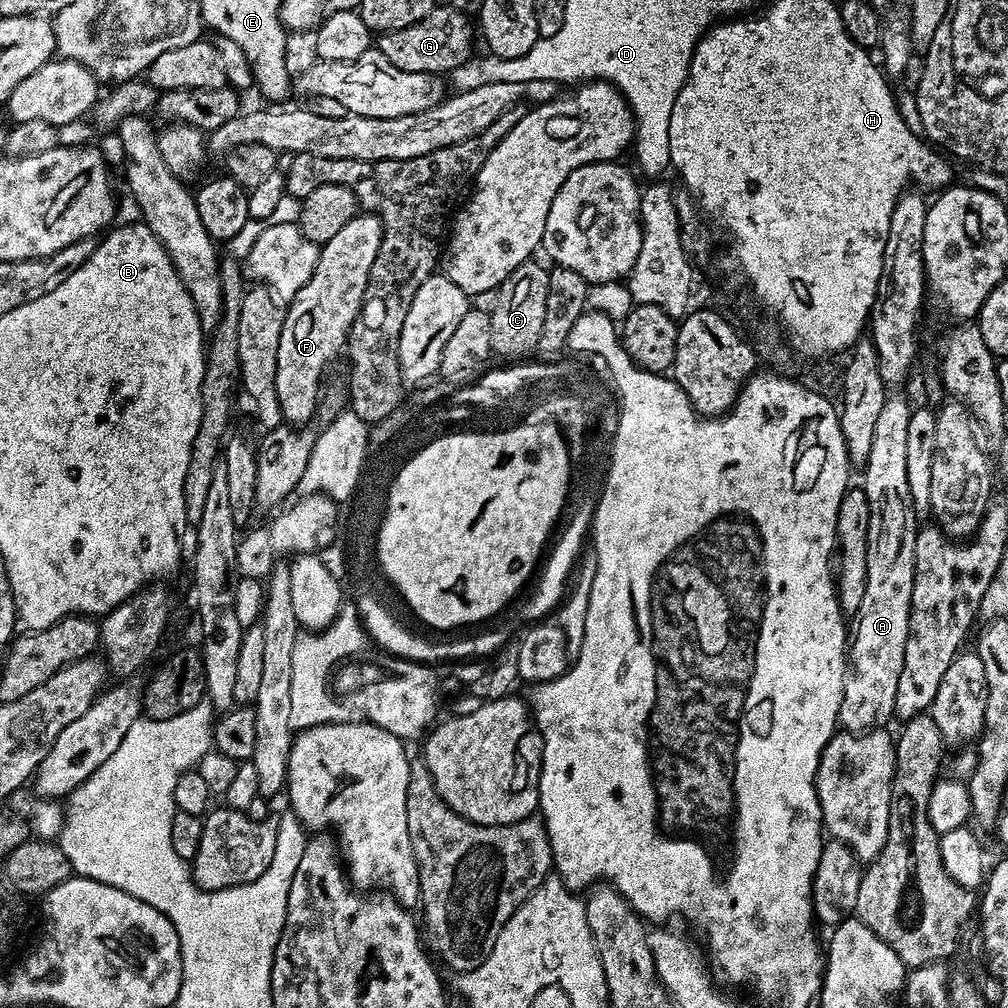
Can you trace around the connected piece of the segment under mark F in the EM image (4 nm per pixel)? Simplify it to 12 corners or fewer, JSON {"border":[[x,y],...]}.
{"border":[[357,214],[287,305],[278,402],[304,426],[364,304],[384,228]]}

